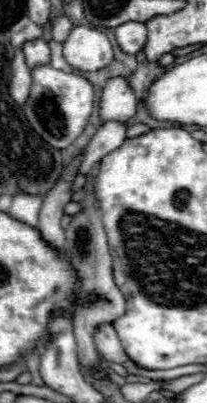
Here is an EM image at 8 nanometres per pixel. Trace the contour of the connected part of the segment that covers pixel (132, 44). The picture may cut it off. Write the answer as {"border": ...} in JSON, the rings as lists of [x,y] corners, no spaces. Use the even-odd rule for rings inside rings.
{"border":[[[129,21],[125,25],[119,25],[115,29],[115,39],[117,39],[117,45],[121,47],[123,53],[127,55],[137,55],[145,41],[147,41],[147,29],[145,29],[145,23],[137,23],[137,21]]]}

